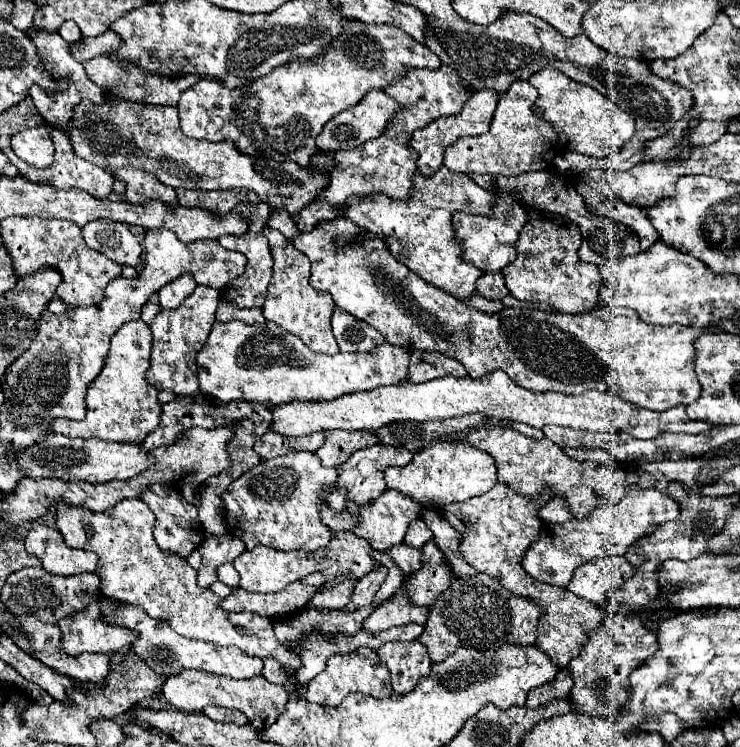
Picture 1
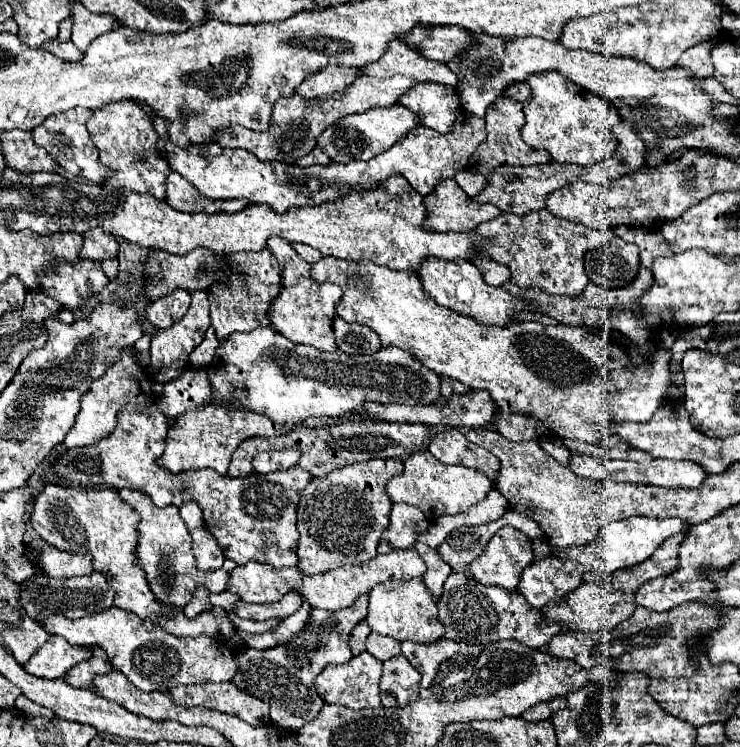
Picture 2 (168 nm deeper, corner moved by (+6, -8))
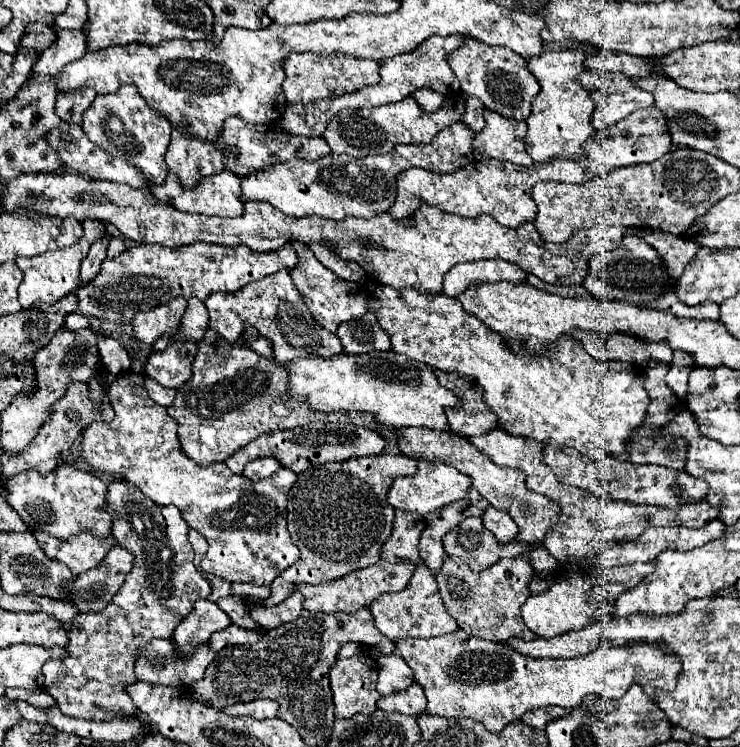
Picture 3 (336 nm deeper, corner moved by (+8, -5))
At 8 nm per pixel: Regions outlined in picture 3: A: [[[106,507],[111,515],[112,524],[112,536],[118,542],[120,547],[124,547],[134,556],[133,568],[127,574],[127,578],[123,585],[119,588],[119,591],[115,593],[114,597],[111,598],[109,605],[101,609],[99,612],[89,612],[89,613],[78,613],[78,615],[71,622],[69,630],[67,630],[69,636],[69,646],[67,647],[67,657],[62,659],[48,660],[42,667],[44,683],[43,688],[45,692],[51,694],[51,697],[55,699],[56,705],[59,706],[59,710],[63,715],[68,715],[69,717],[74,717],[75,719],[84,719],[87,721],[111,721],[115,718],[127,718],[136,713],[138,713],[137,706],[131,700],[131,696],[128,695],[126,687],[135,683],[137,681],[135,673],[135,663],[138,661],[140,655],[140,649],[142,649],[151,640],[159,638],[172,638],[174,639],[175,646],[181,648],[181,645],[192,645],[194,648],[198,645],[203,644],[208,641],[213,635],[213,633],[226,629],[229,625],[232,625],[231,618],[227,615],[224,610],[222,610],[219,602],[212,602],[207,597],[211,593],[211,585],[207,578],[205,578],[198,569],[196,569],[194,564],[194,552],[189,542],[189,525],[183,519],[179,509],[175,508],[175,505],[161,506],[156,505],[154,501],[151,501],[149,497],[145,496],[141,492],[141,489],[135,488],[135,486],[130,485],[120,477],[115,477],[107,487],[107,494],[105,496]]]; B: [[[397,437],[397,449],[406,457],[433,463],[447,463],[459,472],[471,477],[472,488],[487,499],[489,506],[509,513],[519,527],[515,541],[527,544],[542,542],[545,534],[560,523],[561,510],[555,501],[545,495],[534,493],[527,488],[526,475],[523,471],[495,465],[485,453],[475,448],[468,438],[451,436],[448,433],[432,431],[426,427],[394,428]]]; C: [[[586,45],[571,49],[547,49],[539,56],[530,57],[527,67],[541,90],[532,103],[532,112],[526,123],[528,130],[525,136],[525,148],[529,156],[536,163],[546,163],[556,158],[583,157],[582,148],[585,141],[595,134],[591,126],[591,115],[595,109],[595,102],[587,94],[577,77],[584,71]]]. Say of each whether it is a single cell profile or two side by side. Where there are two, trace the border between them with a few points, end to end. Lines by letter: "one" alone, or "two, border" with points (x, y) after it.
A: two, border (206, 598), (199, 598), (194, 603), (190, 611), (172, 632), (172, 638)
B: one
C: one

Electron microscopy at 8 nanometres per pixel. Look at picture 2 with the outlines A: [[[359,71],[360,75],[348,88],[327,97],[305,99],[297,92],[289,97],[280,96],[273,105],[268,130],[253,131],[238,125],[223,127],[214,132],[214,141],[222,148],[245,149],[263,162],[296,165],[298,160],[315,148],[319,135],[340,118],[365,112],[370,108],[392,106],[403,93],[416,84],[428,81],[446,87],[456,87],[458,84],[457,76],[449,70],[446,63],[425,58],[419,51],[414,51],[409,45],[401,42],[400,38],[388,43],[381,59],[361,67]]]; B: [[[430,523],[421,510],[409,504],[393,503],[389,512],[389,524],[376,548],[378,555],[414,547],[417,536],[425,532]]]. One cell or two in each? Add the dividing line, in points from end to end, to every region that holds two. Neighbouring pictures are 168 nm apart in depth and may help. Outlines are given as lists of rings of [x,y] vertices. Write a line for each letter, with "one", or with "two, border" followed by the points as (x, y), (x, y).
A: one
B: one

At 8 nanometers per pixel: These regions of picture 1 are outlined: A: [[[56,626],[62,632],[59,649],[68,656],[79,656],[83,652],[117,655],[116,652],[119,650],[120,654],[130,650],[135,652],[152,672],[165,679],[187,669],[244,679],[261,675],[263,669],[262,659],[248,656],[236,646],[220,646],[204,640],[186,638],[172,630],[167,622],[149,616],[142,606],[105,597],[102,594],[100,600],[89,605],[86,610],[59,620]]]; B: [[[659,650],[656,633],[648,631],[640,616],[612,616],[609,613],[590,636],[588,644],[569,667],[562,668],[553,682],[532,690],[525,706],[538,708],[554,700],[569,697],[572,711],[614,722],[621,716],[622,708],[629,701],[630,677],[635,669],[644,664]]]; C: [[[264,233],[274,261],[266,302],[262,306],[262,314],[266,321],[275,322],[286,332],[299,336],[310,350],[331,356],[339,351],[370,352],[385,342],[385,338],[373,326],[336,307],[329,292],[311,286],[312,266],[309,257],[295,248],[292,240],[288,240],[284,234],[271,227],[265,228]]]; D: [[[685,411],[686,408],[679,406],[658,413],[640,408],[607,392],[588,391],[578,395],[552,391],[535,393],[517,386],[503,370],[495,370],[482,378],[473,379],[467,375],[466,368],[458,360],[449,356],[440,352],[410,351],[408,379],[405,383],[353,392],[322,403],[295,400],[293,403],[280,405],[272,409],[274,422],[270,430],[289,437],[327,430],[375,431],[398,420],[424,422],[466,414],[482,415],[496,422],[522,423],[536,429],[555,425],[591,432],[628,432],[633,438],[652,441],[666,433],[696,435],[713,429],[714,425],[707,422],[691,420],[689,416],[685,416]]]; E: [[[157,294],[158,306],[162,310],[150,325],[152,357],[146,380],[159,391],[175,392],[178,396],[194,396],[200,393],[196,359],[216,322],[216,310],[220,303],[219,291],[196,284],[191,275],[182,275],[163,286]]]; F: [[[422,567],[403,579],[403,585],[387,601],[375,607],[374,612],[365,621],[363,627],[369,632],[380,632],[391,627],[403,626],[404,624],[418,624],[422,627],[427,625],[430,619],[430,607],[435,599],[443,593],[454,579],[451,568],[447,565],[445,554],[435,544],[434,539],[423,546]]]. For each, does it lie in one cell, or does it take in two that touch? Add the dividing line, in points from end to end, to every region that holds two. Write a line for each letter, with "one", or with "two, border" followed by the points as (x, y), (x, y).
A: two, border (106, 598), (99, 603), (99, 618), (106, 623), (126, 627), (135, 633), (129, 649)
B: two, border (568, 667), (572, 680), (568, 696)
C: two, border (336, 307), (331, 315), (331, 331), (339, 350)
D: two, border (468, 375), (460, 377), (444, 375), (418, 383), (405, 382)
E: two, border (197, 284), (194, 290), (177, 307), (162, 309)
F: two, border (409, 578), (404, 585), (409, 598), (415, 604), (429, 607)

